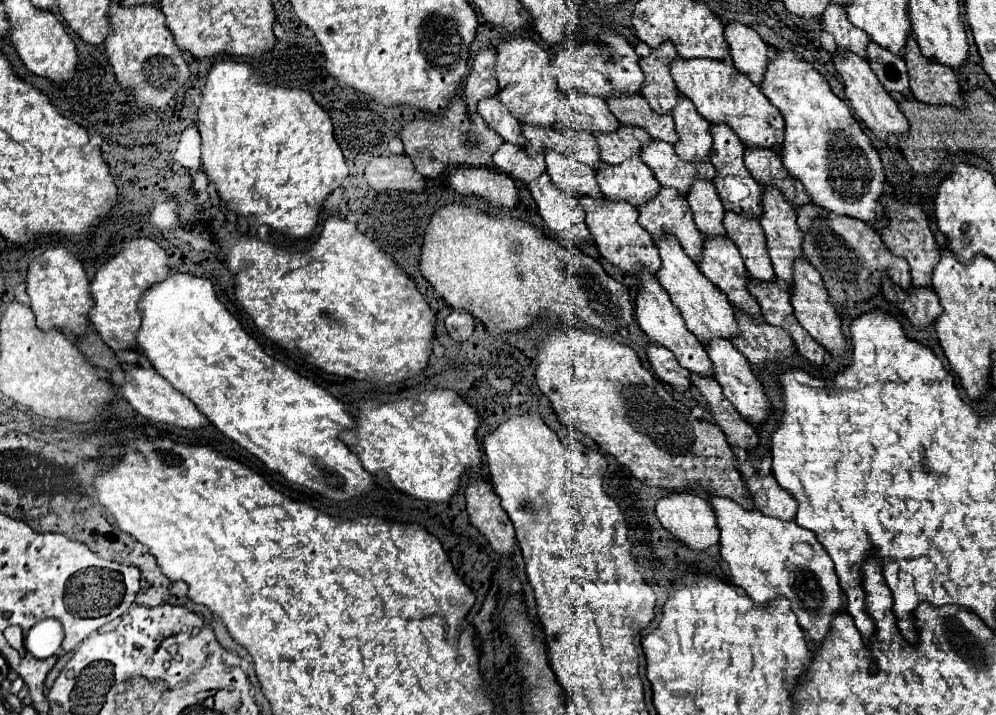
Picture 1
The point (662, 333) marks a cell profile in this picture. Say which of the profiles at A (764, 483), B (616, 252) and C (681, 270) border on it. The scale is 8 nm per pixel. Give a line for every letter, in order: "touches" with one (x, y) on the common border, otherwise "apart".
A: apart
B: touches (647, 273)
C: touches (678, 310)

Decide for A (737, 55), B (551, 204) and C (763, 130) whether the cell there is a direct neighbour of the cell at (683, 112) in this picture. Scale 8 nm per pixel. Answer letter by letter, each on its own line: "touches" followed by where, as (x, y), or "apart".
A: apart
B: apart
C: touches (695, 108)

